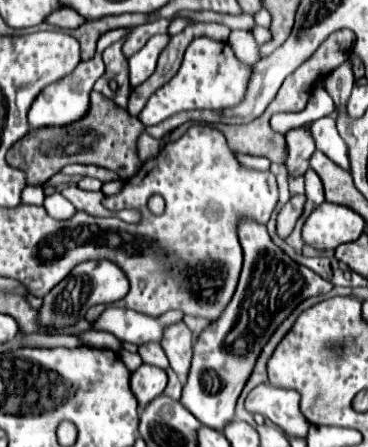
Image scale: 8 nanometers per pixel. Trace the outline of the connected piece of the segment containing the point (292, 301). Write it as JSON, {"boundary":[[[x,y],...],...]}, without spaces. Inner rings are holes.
{"boundary":[[[242,221],[240,245],[244,249],[244,267],[232,301],[226,305],[218,321],[210,323],[198,335],[192,351],[192,365],[188,379],[182,387],[180,403],[204,425],[222,431],[224,423],[234,419],[236,399],[252,373],[256,355],[260,355],[264,343],[274,329],[286,319],[286,315],[306,297],[322,295],[332,289],[332,283],[310,271],[308,267],[292,261],[278,249],[266,227],[256,221]]]}

